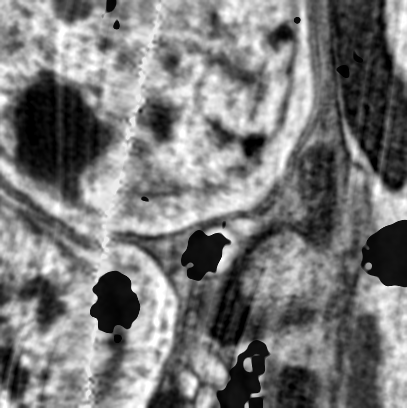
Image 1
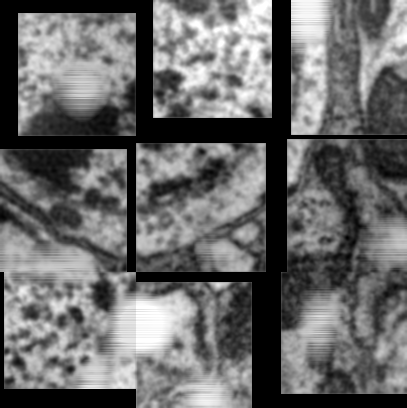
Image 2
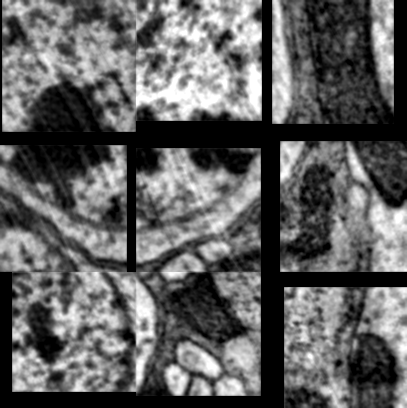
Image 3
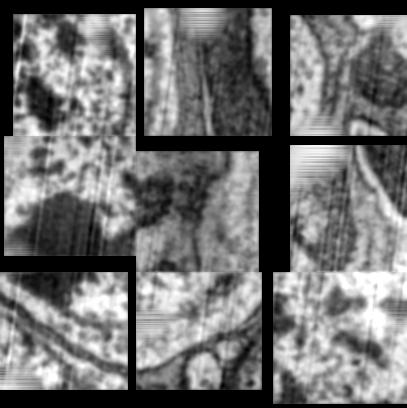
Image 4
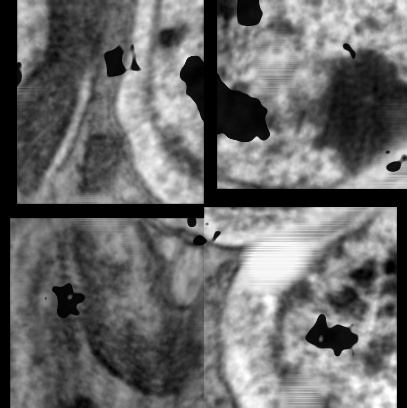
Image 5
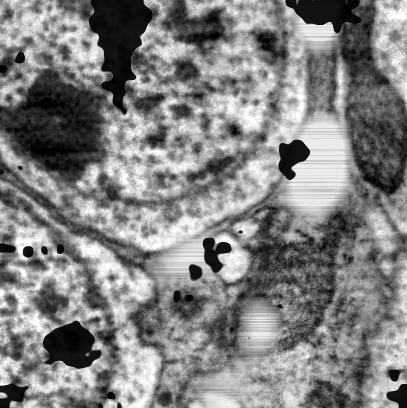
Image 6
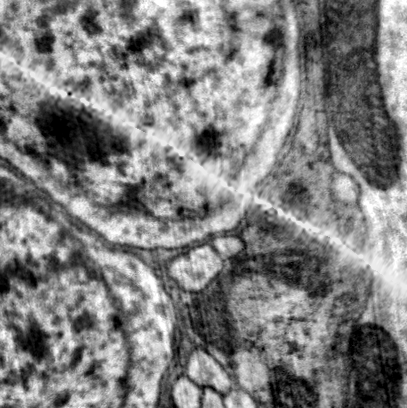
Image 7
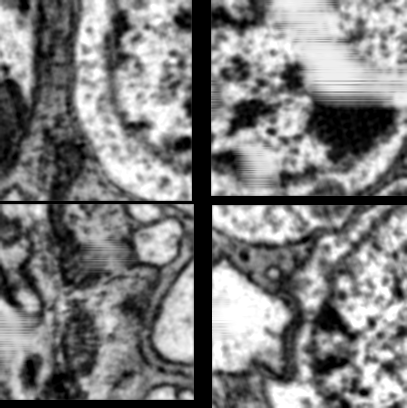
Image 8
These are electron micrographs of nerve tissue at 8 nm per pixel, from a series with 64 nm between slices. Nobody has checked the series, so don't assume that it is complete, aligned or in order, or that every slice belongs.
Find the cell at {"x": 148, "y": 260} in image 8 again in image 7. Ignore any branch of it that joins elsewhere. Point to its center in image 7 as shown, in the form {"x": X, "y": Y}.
{"x": 191, "y": 271}

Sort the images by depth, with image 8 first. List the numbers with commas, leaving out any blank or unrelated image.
8, 2, 6, 5, 4, 1, 3, 7

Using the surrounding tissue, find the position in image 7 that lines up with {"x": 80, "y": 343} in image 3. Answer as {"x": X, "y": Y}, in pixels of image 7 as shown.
{"x": 78, "y": 368}

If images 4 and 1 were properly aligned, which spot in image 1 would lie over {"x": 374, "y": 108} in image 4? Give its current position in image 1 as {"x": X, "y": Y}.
{"x": 218, "y": 347}

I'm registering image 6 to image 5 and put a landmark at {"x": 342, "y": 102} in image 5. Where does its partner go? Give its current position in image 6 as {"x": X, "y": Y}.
{"x": 80, "y": 123}

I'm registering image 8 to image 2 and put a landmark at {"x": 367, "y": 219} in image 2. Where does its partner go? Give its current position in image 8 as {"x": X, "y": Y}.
{"x": 38, "y": 210}

